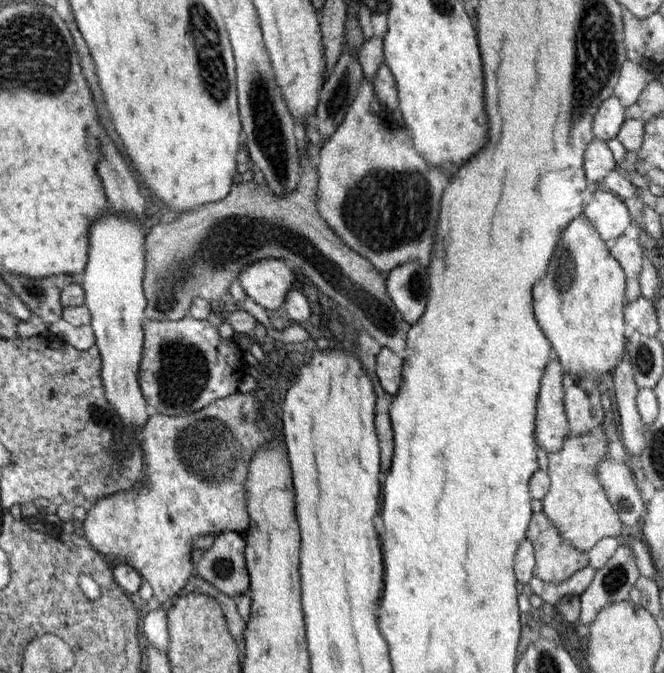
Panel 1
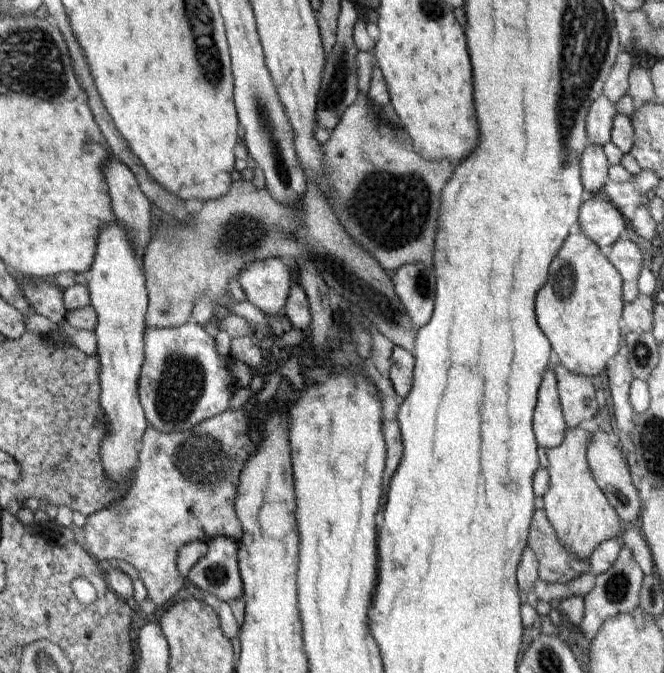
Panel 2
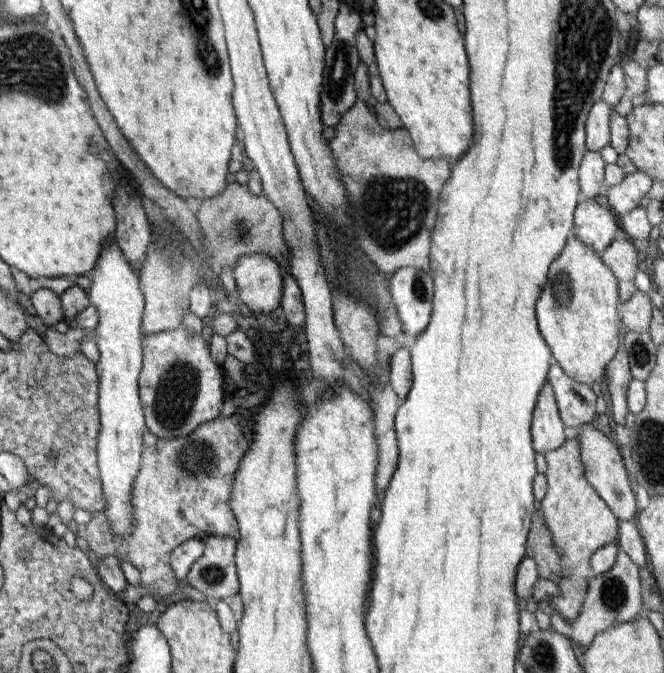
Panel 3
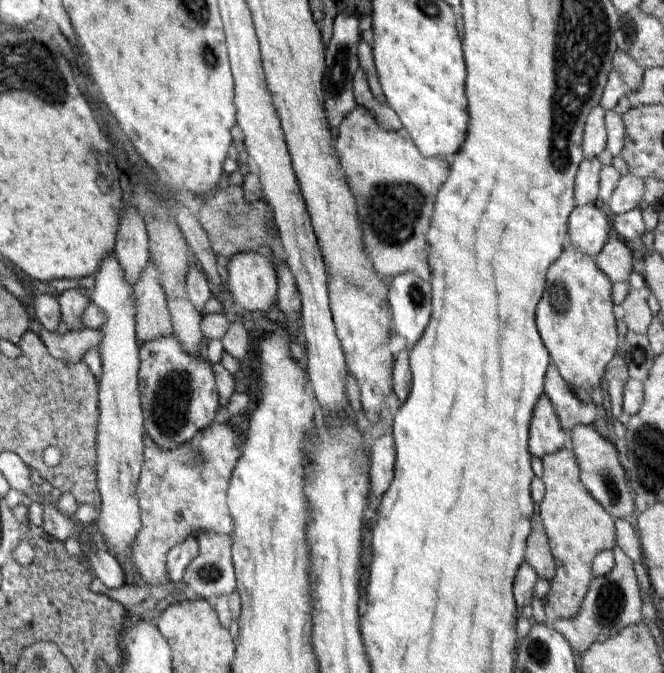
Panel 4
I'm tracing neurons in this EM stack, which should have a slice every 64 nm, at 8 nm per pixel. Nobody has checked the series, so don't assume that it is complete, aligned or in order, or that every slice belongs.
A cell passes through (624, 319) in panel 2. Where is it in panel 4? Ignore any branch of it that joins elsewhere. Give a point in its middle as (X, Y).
(636, 315)

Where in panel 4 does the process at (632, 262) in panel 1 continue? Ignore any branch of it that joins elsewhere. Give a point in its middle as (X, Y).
(615, 260)

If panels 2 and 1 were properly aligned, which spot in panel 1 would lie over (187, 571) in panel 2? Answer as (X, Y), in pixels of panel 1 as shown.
(191, 564)

